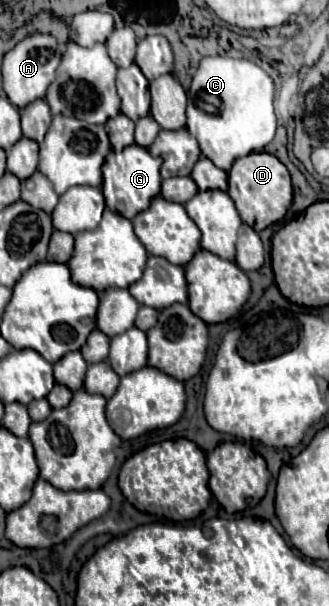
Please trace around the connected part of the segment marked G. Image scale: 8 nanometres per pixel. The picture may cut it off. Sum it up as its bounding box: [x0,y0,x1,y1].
[102,145,162,219]

